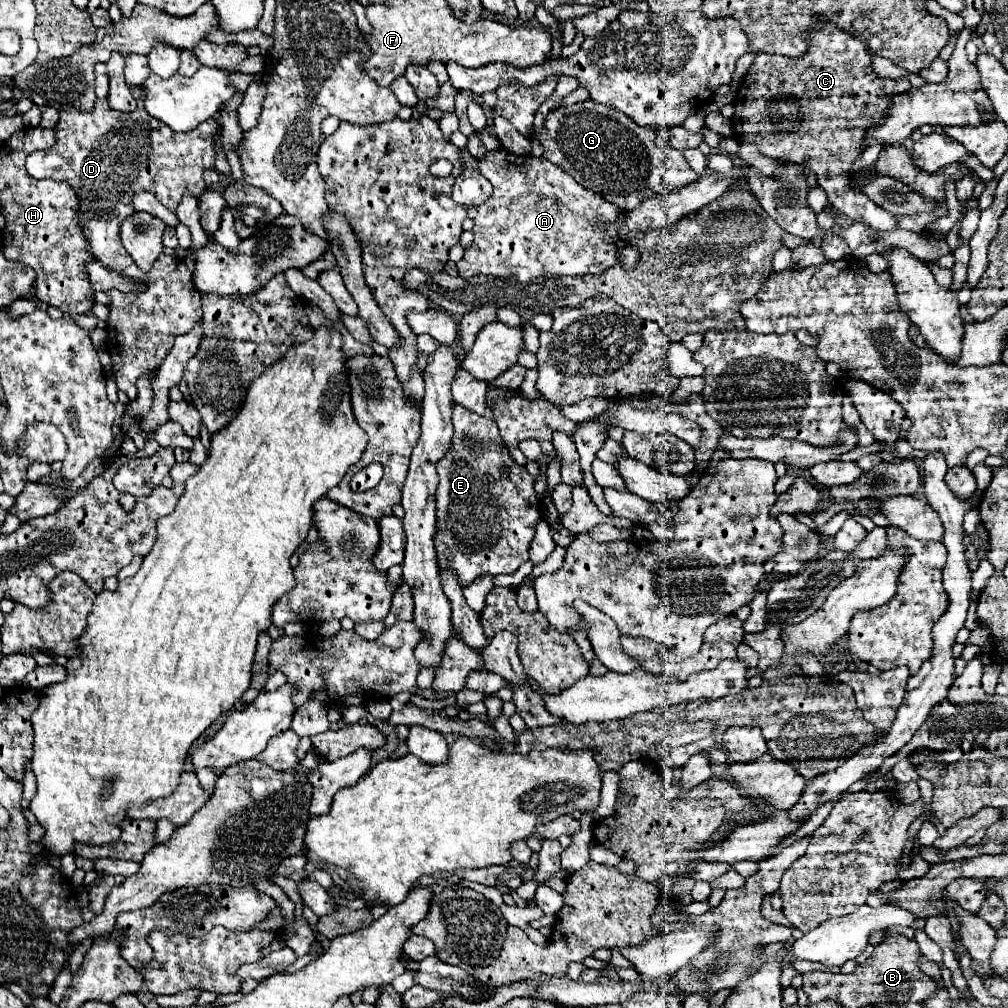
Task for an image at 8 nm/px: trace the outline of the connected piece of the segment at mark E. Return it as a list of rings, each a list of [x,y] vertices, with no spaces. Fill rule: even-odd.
[[[454,403],[452,425],[452,445],[436,467],[440,479],[436,489],[436,551],[440,567],[454,569],[460,585],[466,587],[482,575],[514,573],[528,561],[528,549],[536,535],[536,521],[542,517],[542,505],[534,495],[534,477],[510,459],[492,419]],[[468,439],[480,441],[484,453],[468,447]],[[488,473],[496,483],[488,483]]]

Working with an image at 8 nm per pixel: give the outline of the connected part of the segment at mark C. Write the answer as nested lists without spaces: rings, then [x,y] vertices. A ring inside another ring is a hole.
[[[816,21],[810,39],[810,53],[804,55],[802,59],[788,59],[782,55],[768,55],[768,53],[758,53],[754,57],[734,101],[736,109],[732,117],[734,137],[740,143],[756,143],[760,153],[764,153],[766,157],[796,161],[812,169],[812,173],[816,173],[818,185],[826,191],[830,205],[838,213],[848,215],[858,223],[866,223],[872,229],[896,229],[896,217],[892,213],[878,207],[866,195],[860,195],[856,191],[850,193],[848,181],[840,181],[838,175],[844,175],[846,169],[850,169],[852,161],[862,153],[868,121],[874,115],[872,105],[878,105],[882,95],[896,95],[908,91],[910,87],[912,85],[906,77],[900,79],[878,77],[872,65],[870,51],[858,39],[852,39],[848,33],[842,33],[840,29],[836,29],[836,25],[828,21]]]

